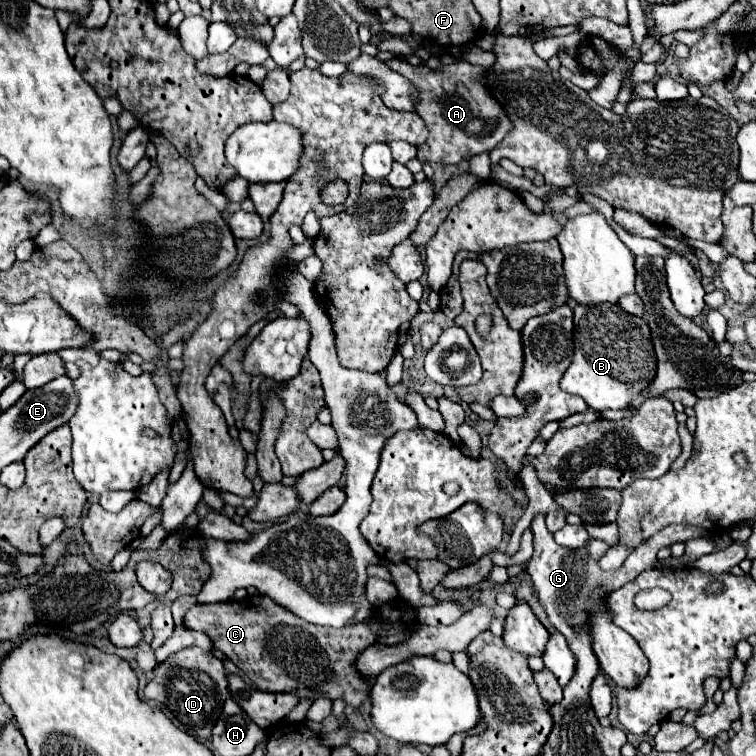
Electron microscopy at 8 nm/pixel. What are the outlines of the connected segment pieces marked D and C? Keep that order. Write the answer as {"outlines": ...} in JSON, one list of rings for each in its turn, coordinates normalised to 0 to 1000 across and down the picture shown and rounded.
{"outlines":[[[[261,854],[245,857],[224,868],[216,878],[205,884],[205,897],[192,910],[192,923],[213,931],[221,947],[231,955],[234,963],[245,966],[263,981],[279,976],[279,966],[287,958],[295,929],[303,921],[303,902],[295,886],[295,876],[279,862],[269,862]]],[[[343,786],[319,796],[258,799],[247,807],[242,825],[250,833],[271,836],[282,854],[348,915],[385,915],[409,926],[454,923],[470,937],[485,923],[488,899],[472,892],[467,876],[475,862],[499,847],[501,825],[467,825],[451,833],[414,828]]]]}

